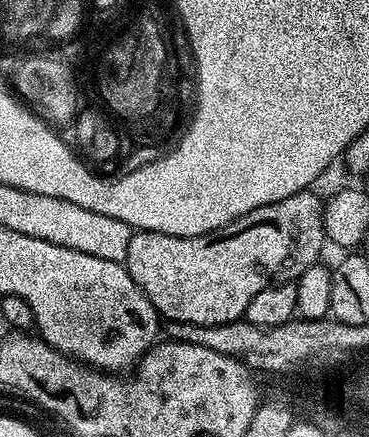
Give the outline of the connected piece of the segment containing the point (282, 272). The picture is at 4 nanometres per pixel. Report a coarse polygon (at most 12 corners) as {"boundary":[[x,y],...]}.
{"boundary":[[289,195],[200,237],[132,232],[160,318],[240,320],[320,260],[324,202]]}

